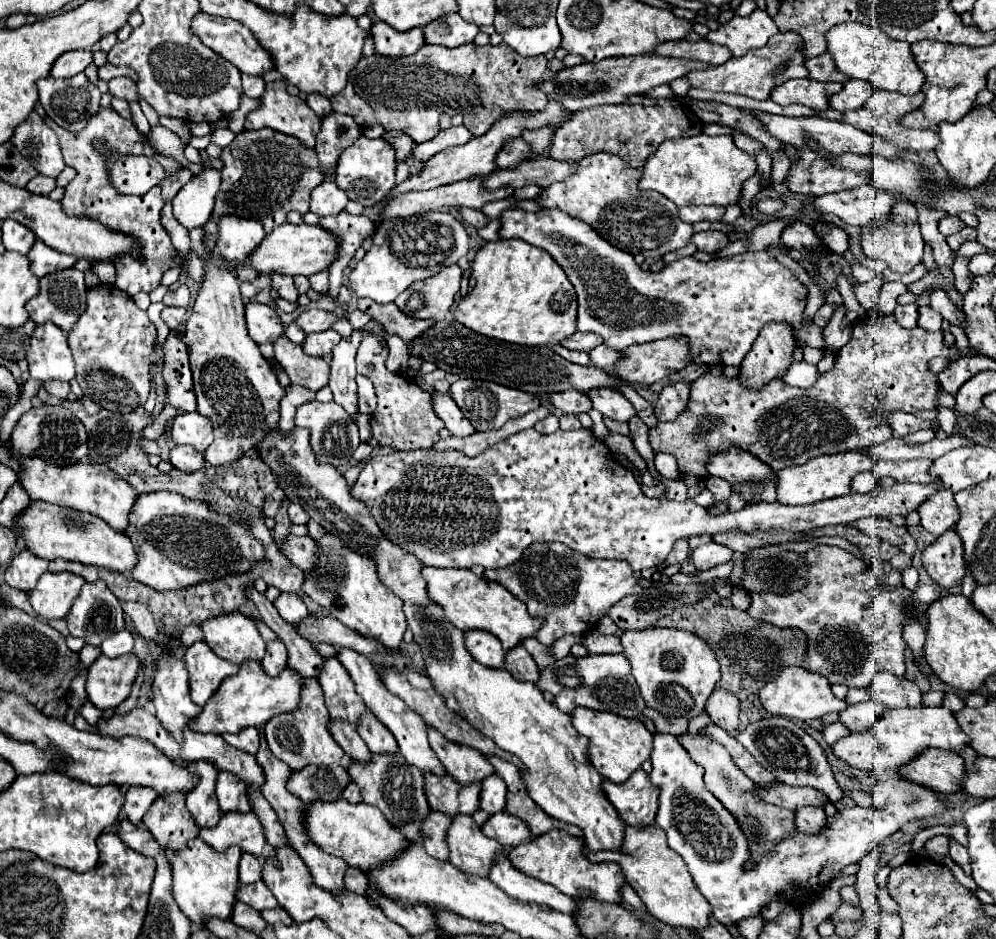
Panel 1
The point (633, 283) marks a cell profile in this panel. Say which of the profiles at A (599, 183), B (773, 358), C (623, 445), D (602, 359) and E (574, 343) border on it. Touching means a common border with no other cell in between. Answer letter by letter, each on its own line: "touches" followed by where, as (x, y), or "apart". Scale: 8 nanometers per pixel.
A: touches (591, 226)
B: touches (760, 331)
C: apart
D: touches (610, 348)
E: touches (592, 332)

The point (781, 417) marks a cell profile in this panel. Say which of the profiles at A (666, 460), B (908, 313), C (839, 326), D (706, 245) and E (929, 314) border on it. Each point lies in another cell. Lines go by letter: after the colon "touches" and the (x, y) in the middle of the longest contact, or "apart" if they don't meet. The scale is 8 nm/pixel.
A: touches (672, 455)
B: touches (902, 325)
C: touches (849, 339)
D: apart
E: touches (927, 329)

